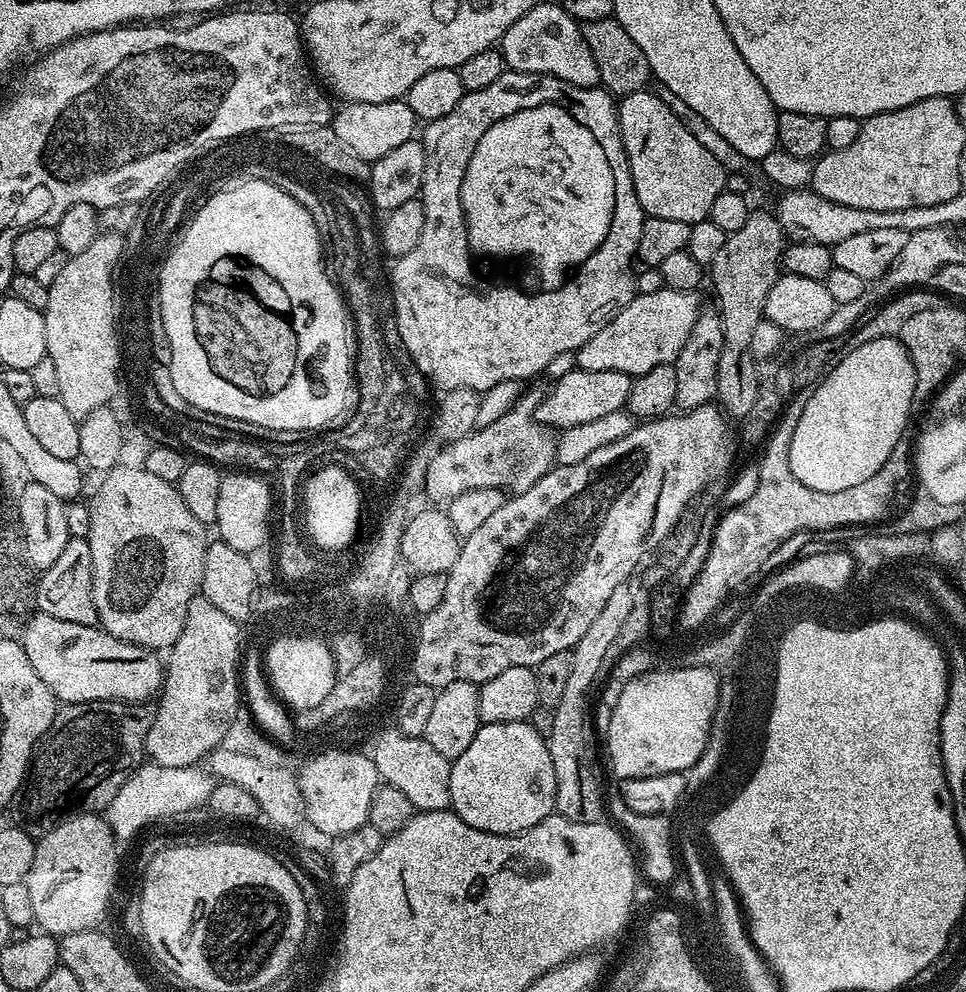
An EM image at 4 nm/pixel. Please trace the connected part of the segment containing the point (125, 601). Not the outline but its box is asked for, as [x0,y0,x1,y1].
[87,466,210,650]

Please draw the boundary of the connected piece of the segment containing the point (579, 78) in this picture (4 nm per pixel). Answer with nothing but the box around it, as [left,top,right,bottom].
[498,2,600,88]

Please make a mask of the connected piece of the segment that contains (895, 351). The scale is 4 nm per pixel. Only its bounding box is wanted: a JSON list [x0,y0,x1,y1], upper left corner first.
[789,336,917,488]

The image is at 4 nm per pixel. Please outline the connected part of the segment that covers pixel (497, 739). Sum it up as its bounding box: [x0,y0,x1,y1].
[451,720,556,836]

